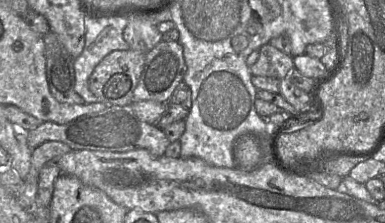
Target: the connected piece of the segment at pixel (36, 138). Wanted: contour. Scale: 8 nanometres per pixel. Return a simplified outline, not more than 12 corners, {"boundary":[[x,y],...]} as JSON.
{"boundary":[[108,106],[64,125],[27,133],[31,149],[48,141],[72,150],[163,156],[161,128],[131,106]]}

